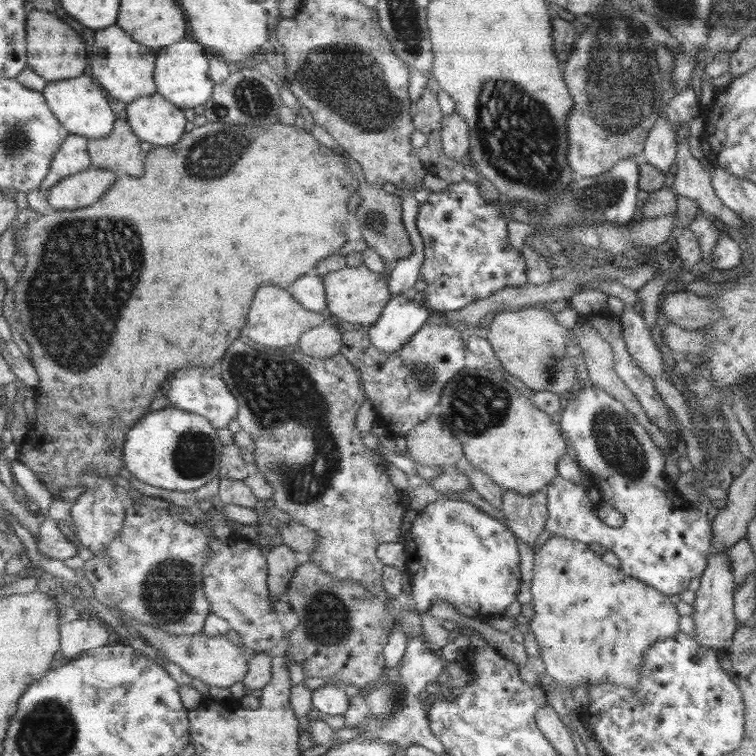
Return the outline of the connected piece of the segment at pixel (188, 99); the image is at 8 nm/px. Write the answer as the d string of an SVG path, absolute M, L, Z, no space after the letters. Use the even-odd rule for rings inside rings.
M180 42L170 48L159 51L155 77L159 86L159 94L166 96L171 102L183 109L194 109L208 105L215 94L215 82L210 80L210 60L206 56L206 48L200 42Z

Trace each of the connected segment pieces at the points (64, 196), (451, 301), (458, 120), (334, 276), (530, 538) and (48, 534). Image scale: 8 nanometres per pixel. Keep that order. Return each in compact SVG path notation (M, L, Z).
M92 166L82 173L66 177L50 190L54 210L76 210L92 206L112 189L120 173Z
M462 181L451 183L446 190L431 192L429 199L421 205L417 224L426 245L426 262L422 274L426 281L426 304L438 311L462 310L502 290L506 286L522 286L528 282L526 260L508 242L506 222L502 212L494 204L488 204L480 192L480 183Z
M458 112L447 116L443 122L442 134L445 151L454 160L464 160L471 154L472 142L470 124Z
M366 263L357 267L348 266L338 272L324 275L329 312L339 318L342 323L351 322L357 327L375 325L383 317L383 312L393 297L390 284L388 284L389 280L390 276L386 272L373 271Z
M506 490L501 510L512 532L530 548L534 548L536 541L545 537L548 514L547 494L544 490L532 494Z
M51 517L42 525L40 534L35 538L40 552L46 557L63 561L80 556L78 546L72 542L70 536L62 532L62 528Z

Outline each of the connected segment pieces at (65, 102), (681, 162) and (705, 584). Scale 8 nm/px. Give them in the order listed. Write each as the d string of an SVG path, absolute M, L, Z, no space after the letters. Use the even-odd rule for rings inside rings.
M80 76L63 81L49 82L43 93L51 104L52 111L71 130L71 134L87 136L91 139L106 138L112 134L118 116L104 94L102 86L94 82L92 76Z
M688 136L677 142L676 162L678 171L671 176L670 185L677 196L686 196L695 200L701 211L715 216L717 223L728 224L744 232L741 216L728 208L716 195L710 180L709 164L694 158L688 148Z
M728 550L720 554L709 554L708 564L704 573L700 576L700 588L695 592L693 602L695 633L692 637L700 646L706 646L708 650L727 650L733 642L735 630L740 626L734 614L733 594L735 591L734 578L730 569L730 558Z

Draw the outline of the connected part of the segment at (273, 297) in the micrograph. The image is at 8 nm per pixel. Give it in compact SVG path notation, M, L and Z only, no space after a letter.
M262 286L254 300L254 306L250 314L250 324L248 324L248 336L260 345L270 346L270 348L284 348L292 346L298 348L302 336L317 326L322 326L329 321L326 313L319 313L308 310L292 294L290 289L280 286Z

